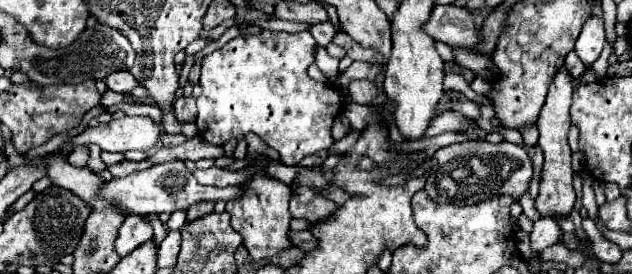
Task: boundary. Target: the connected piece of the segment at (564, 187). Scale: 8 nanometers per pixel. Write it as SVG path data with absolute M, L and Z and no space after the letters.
M563 65L549 87L547 101L541 109L539 115L539 147L543 149L545 155L545 165L543 165L543 179L541 179L541 189L539 197L535 201L535 207L541 211L541 217L553 217L557 213L571 213L573 203L575 203L575 189L571 185L573 179L573 167L571 167L571 149L567 143L567 133L571 127L569 121L569 107L571 107L571 95L573 95L573 77Z

